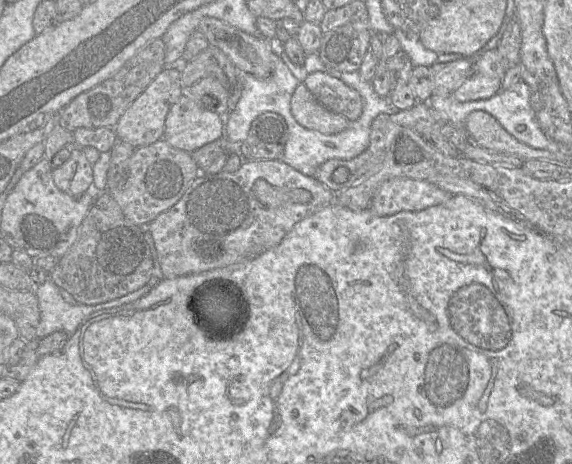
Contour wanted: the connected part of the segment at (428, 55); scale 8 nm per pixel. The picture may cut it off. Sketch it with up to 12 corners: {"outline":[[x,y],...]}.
{"outline":[[395,30],[401,50],[414,67],[431,66],[463,57],[438,54],[421,43],[419,34]]}

